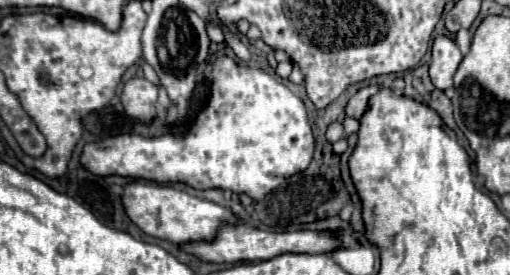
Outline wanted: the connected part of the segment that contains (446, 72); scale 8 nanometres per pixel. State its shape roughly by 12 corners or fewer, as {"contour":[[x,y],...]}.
{"contour":[[436,37],[430,63],[432,83],[442,91],[462,61],[454,39]]}

